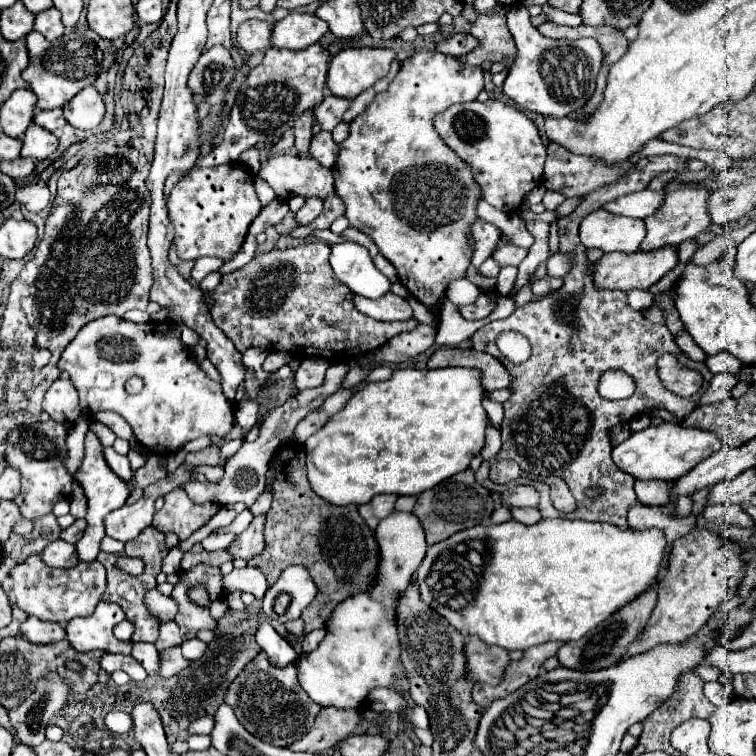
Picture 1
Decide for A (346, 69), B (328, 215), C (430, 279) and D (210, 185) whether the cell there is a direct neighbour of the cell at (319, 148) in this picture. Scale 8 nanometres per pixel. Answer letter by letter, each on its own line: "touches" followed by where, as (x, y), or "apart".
A: apart
B: apart
C: touches (336, 157)
D: apart

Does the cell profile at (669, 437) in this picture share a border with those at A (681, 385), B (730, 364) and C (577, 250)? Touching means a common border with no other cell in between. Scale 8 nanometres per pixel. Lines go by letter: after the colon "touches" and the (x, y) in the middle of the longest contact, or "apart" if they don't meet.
A: apart
B: apart
C: touches (619, 467)

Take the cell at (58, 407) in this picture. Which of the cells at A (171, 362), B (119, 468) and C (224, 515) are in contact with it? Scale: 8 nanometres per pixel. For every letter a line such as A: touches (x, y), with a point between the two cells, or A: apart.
A: touches (77, 395)
B: apart
C: apart

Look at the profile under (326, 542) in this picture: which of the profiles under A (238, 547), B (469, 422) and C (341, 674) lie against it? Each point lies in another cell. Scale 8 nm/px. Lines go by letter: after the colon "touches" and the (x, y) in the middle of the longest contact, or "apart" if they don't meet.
A: touches (264, 540)
B: touches (317, 493)
C: touches (371, 582)

